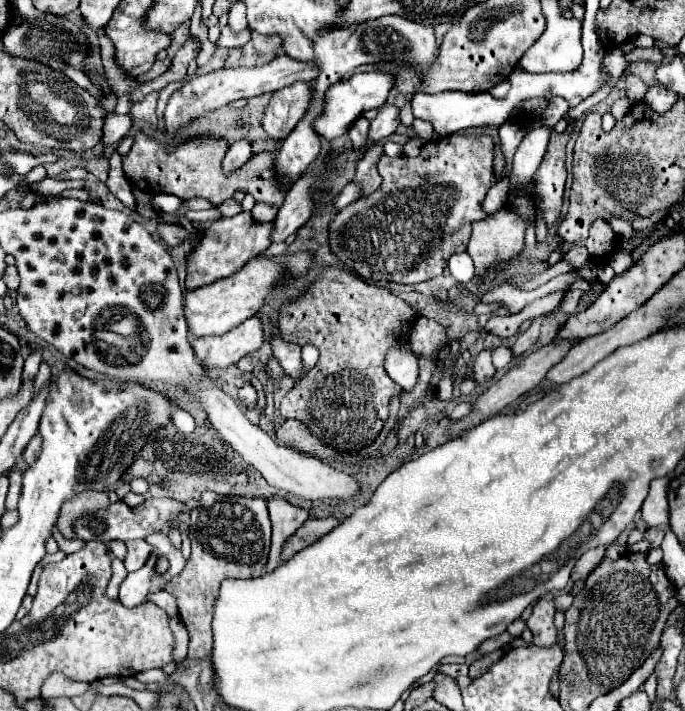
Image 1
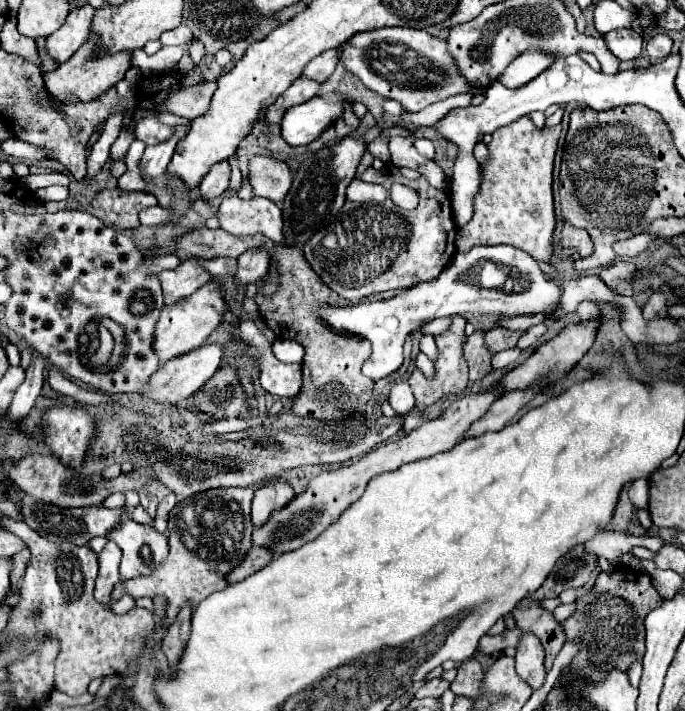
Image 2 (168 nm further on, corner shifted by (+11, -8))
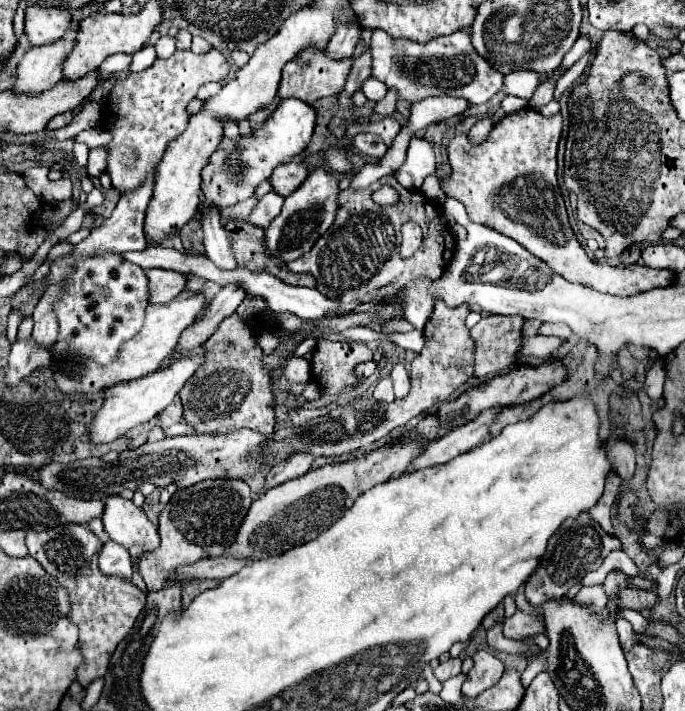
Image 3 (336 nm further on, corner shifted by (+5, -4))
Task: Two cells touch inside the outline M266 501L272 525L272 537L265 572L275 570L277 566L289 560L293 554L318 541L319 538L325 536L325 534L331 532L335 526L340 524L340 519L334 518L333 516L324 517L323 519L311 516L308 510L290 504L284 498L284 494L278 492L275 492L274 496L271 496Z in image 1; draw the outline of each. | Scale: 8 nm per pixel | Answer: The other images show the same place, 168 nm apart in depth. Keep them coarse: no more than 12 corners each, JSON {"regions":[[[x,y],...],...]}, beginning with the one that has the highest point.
{"regions":[[[284,494],[267,501],[272,537],[265,572],[282,564],[283,545],[310,513]],[[308,517],[283,545],[282,563],[331,532],[340,519]]]}

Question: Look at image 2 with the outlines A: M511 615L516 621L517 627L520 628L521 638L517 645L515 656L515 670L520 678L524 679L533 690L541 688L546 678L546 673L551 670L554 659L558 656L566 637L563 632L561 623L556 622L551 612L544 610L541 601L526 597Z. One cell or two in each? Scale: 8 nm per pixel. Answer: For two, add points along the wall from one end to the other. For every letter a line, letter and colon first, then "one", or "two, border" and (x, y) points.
A: two, border (521, 631), (529, 631), (539, 639), (544, 650), (543, 666), (546, 672)

